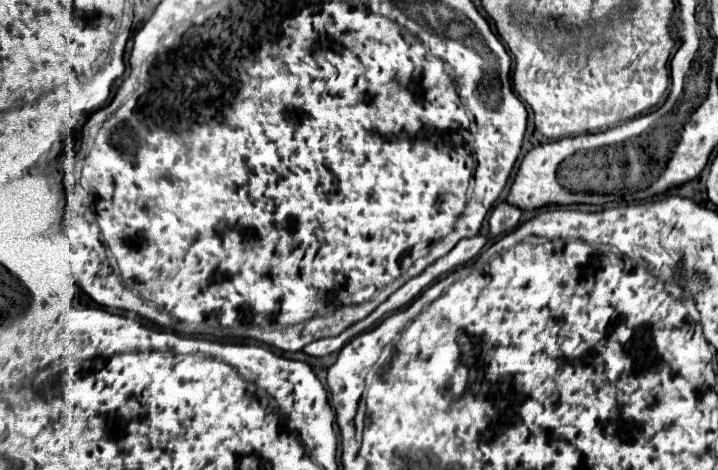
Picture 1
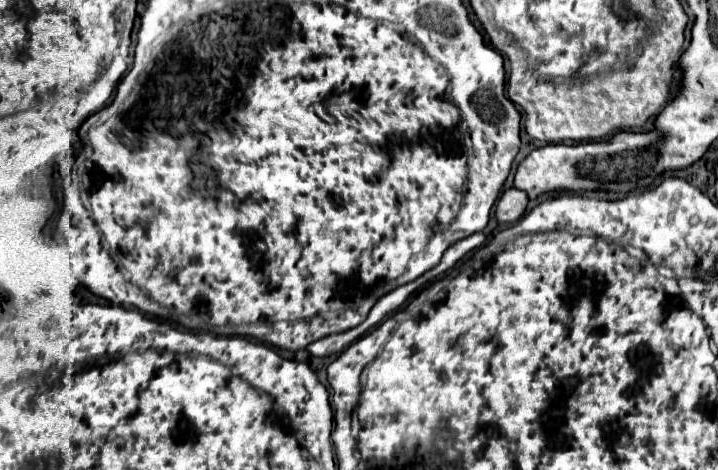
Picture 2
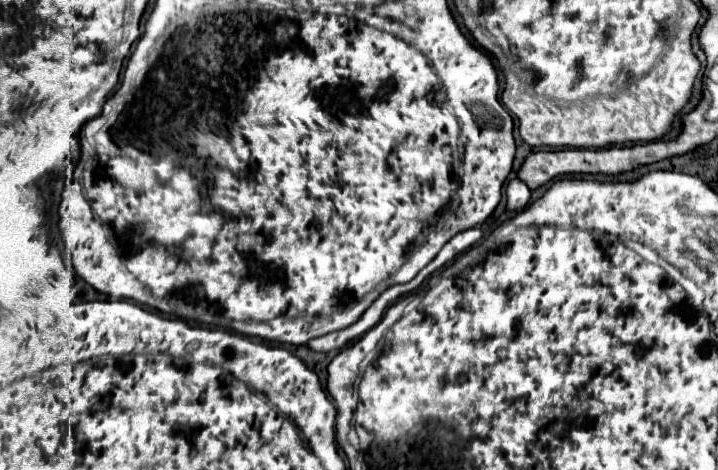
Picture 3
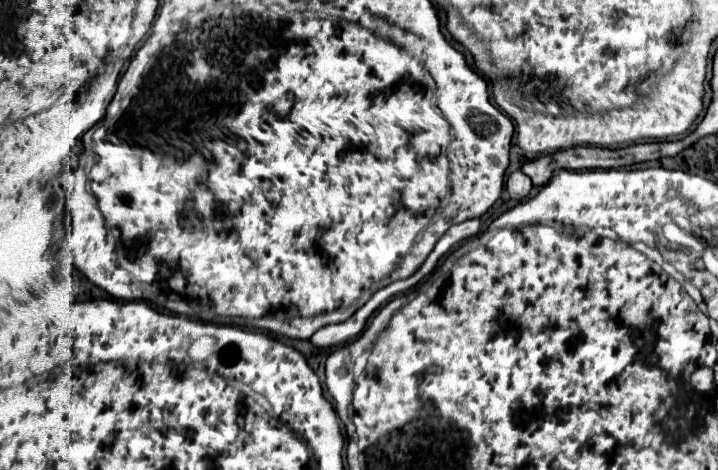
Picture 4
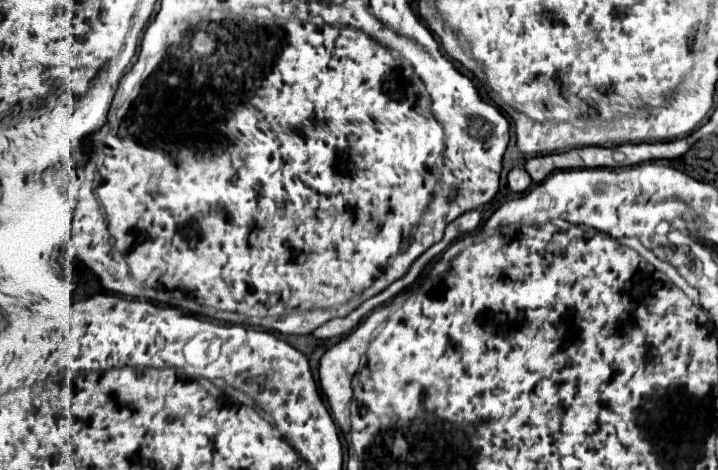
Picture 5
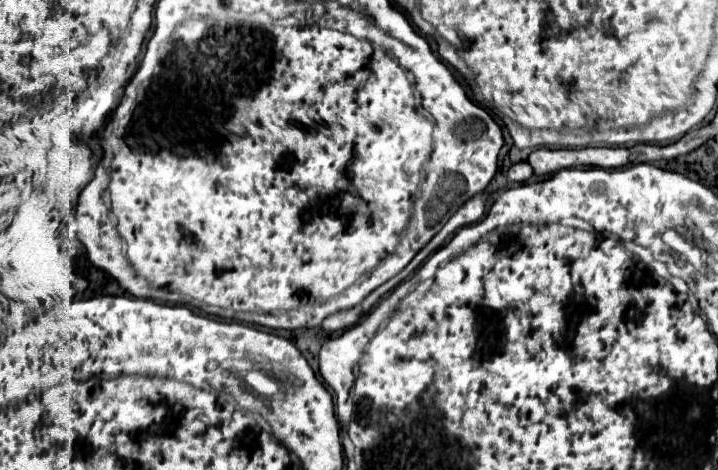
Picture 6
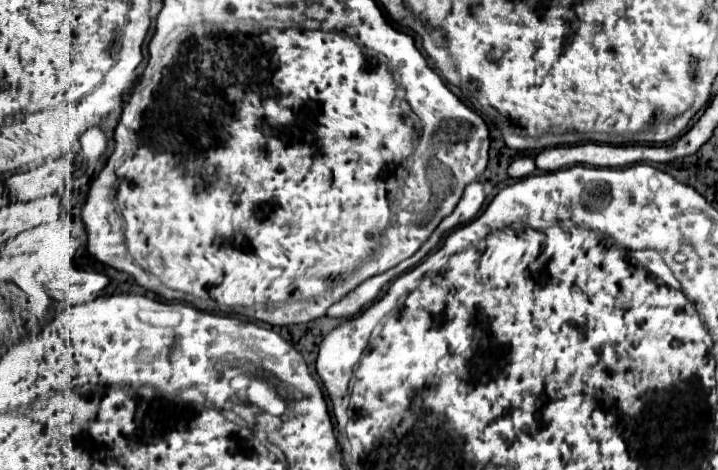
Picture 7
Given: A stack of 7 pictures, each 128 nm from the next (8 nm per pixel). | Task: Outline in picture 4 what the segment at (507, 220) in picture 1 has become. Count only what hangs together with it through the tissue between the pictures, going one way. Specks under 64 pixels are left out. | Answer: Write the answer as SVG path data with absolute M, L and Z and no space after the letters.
M516 170L516 172L512 172L512 174L508 176L506 188L508 188L510 198L522 200L522 198L526 198L526 196L530 194L530 190L532 190L532 180L530 180L524 172Z

